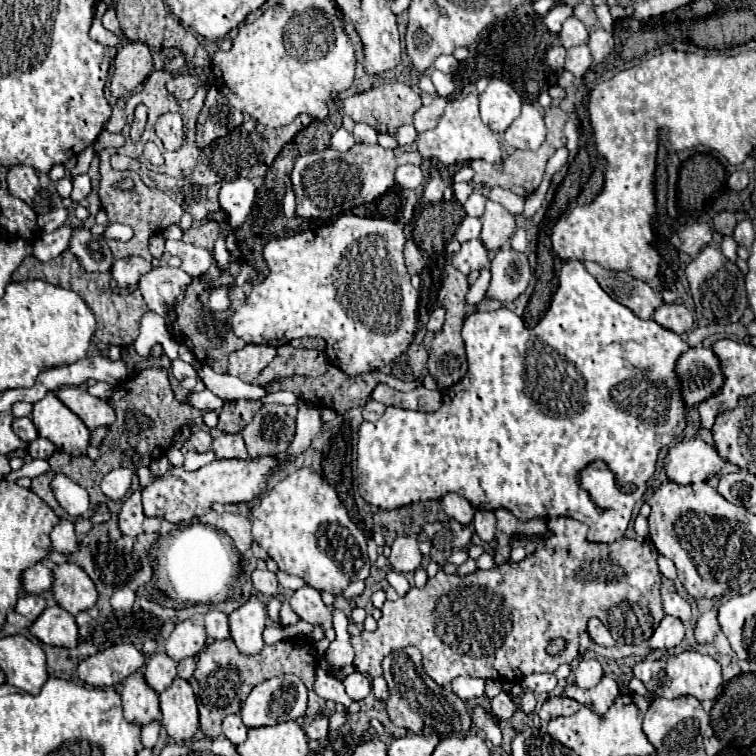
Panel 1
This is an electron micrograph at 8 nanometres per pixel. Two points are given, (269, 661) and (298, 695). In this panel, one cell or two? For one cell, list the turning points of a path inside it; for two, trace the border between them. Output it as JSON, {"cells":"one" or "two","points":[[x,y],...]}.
{"cells":"two","points":[[239,713],[242,704],[258,684],[261,684],[264,680],[290,673],[298,676],[308,687],[308,703],[305,716]]}

